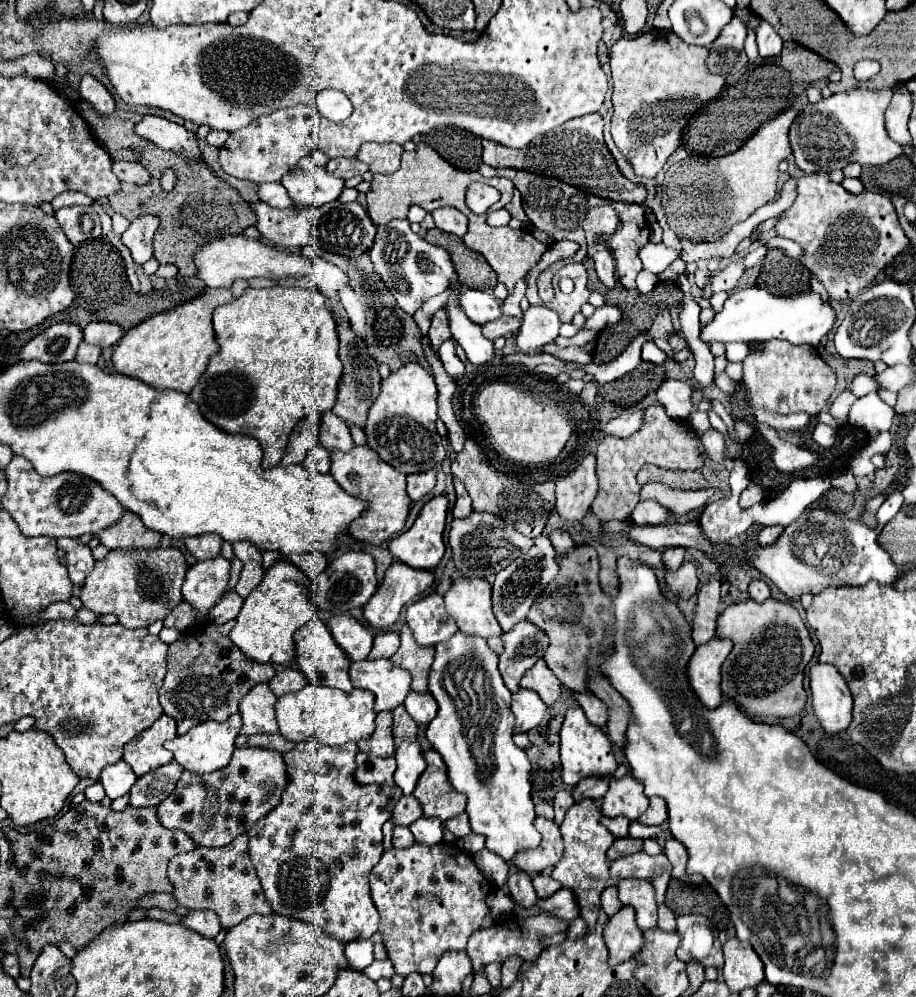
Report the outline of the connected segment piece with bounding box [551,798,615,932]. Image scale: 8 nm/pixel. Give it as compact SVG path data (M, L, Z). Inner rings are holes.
M585 798L579 804L573 804L567 810L565 820L561 822L561 834L565 840L565 856L551 874L555 880L563 884L563 888L569 888L575 892L577 902L581 906L581 916L585 918L589 932L595 928L595 920L597 920L599 906L601 906L599 896L609 878L609 860L605 858L605 852L615 840L615 836L603 826L601 820L603 820L603 814L597 810L595 802L589 798Z

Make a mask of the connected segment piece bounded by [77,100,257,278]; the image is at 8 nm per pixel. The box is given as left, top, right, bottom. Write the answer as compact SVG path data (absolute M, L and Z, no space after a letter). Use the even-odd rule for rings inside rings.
M85 100L79 102L77 110L79 110L79 116L89 124L95 138L103 144L107 152L112 153L119 149L133 150L139 154L139 164L143 164L149 170L151 174L149 184L135 186L135 184L121 182L121 190L111 196L109 204L117 214L125 216L131 222L143 214L155 214L159 218L161 224L153 238L155 258L159 264L175 264L179 268L179 276L183 278L197 276L195 252L203 244L215 238L229 236L229 234L243 234L245 228L255 226L257 218L253 214L253 206L245 202L233 186L221 180L207 162L203 160L191 162L189 158L183 158L181 154L175 154L173 150L163 150L143 140L131 130L135 126L131 120L123 120L115 116L99 116ZM169 168L175 170L177 182L171 192L163 192L159 186L159 178Z

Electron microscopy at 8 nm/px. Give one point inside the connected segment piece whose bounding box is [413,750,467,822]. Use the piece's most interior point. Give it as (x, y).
(438, 800)

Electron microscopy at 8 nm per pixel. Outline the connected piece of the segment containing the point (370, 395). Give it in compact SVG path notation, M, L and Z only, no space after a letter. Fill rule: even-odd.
M337 328L337 332L339 332L339 358L345 368L343 368L343 378L339 382L339 396L333 406L333 412L345 422L353 422L357 428L363 430L367 422L367 410L371 408L381 390L377 362L369 356L365 342L359 340L351 328Z

